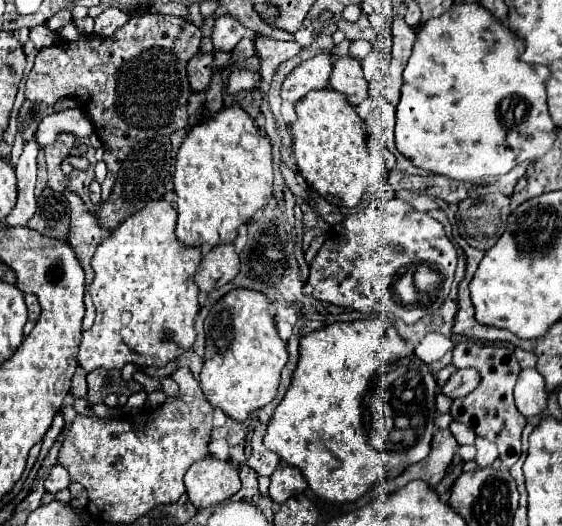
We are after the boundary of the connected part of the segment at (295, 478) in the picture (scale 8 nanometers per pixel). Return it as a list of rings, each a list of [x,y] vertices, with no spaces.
[[[291,465],[277,467],[277,471],[271,475],[271,487],[269,487],[269,497],[275,503],[285,503],[291,495],[303,493],[307,487],[307,481],[303,479],[301,471]]]

